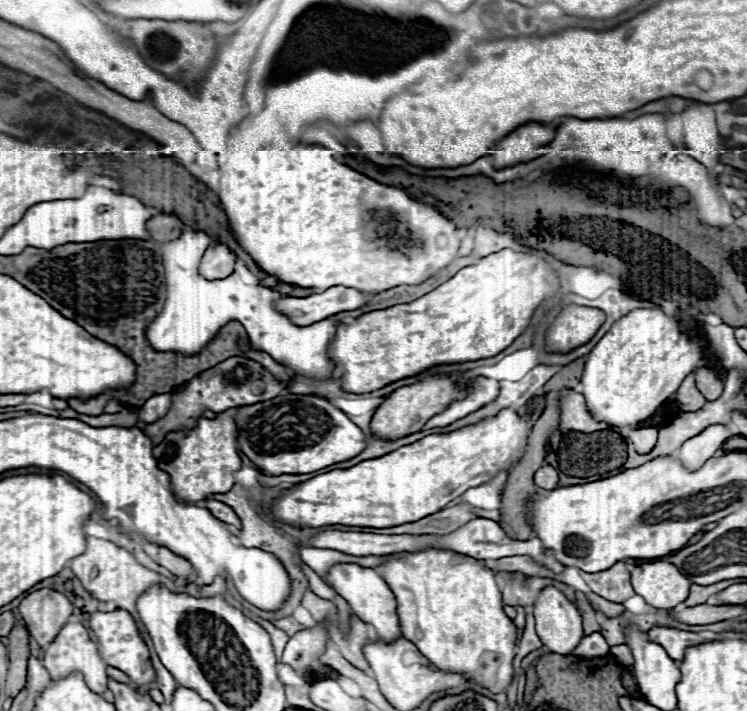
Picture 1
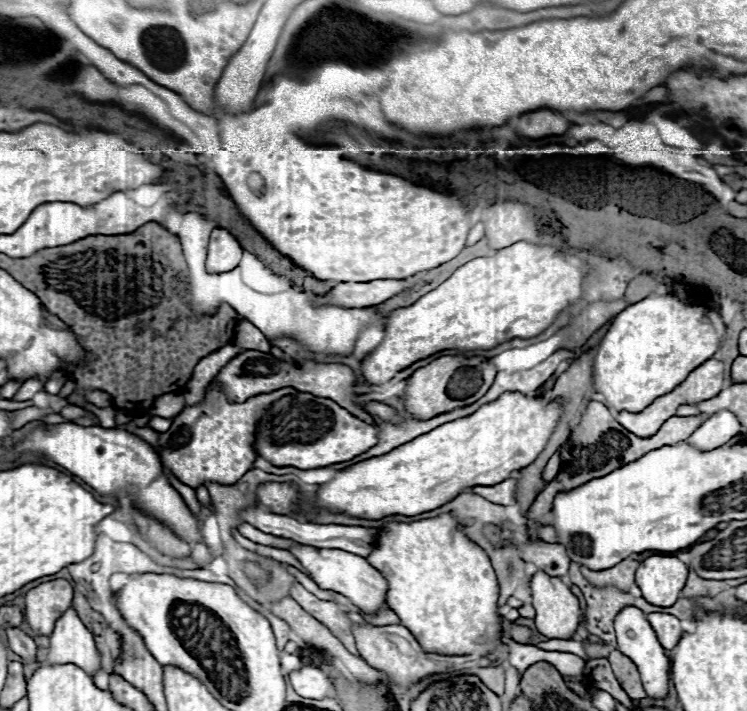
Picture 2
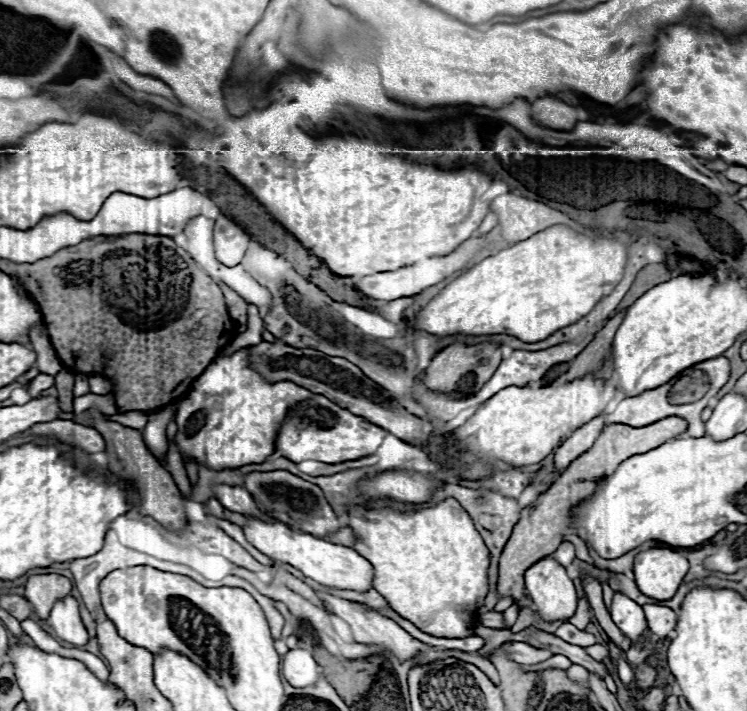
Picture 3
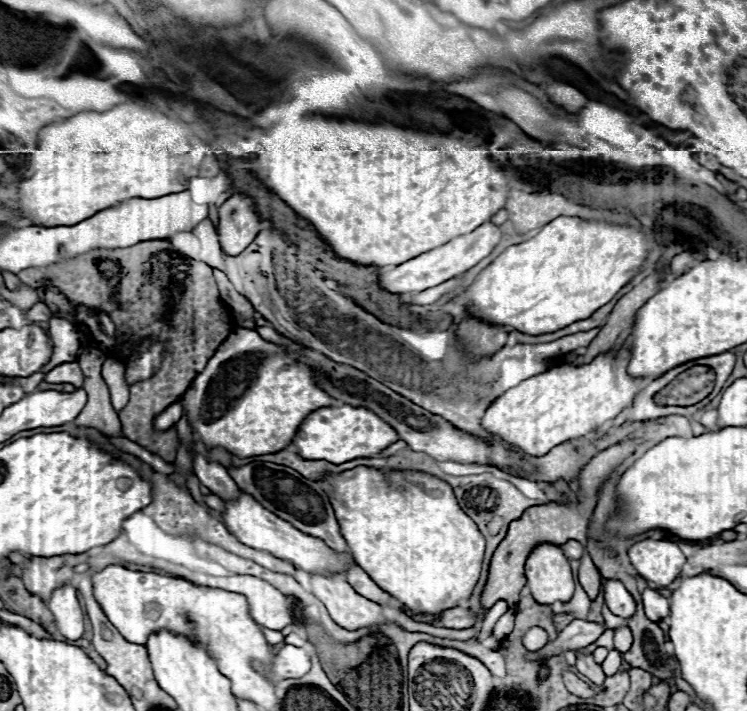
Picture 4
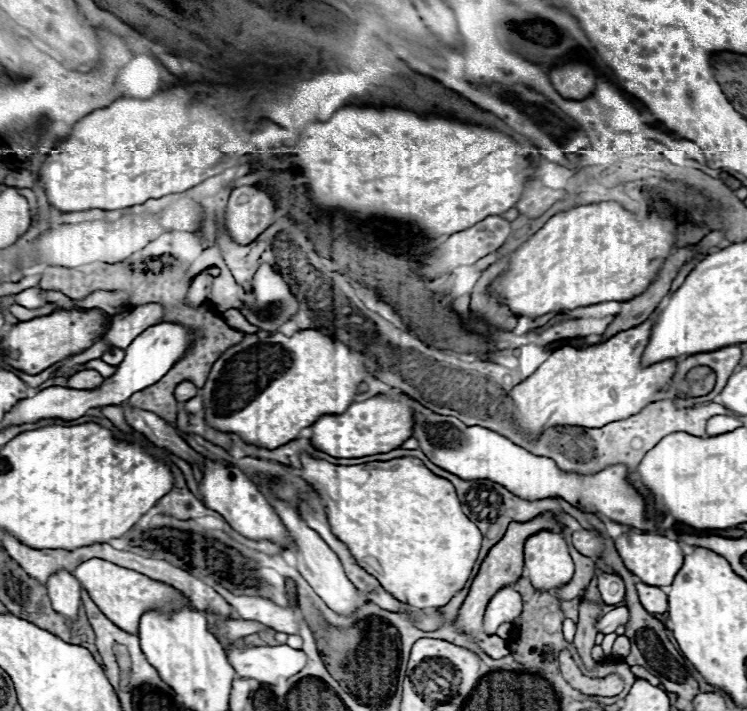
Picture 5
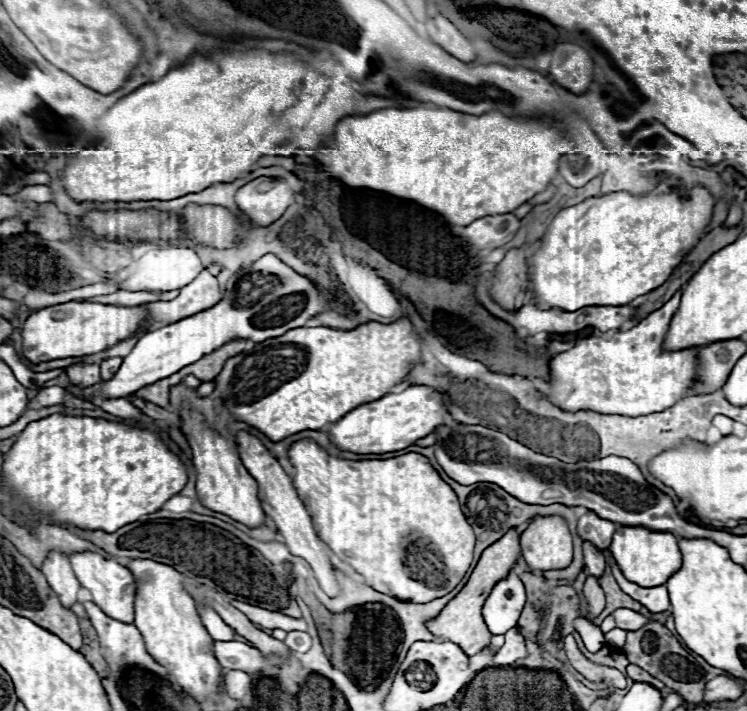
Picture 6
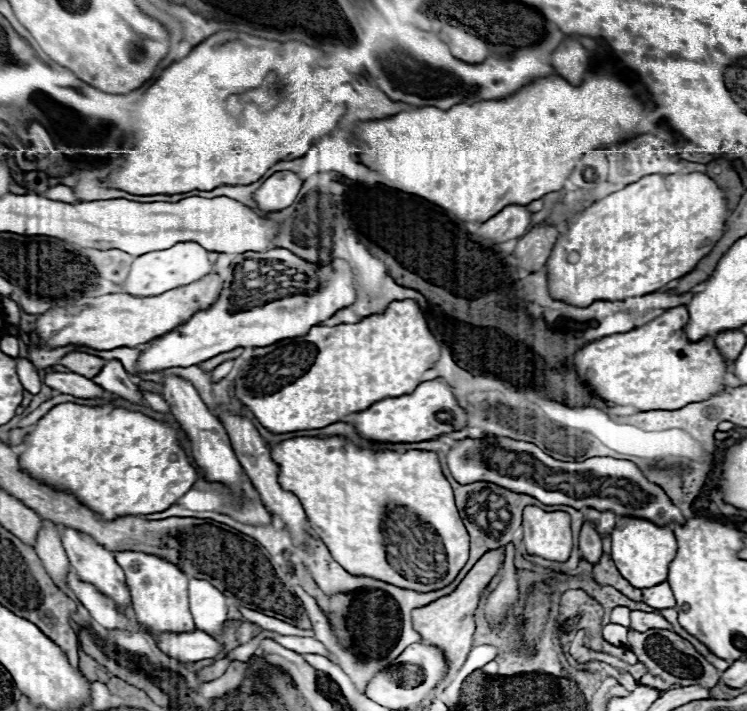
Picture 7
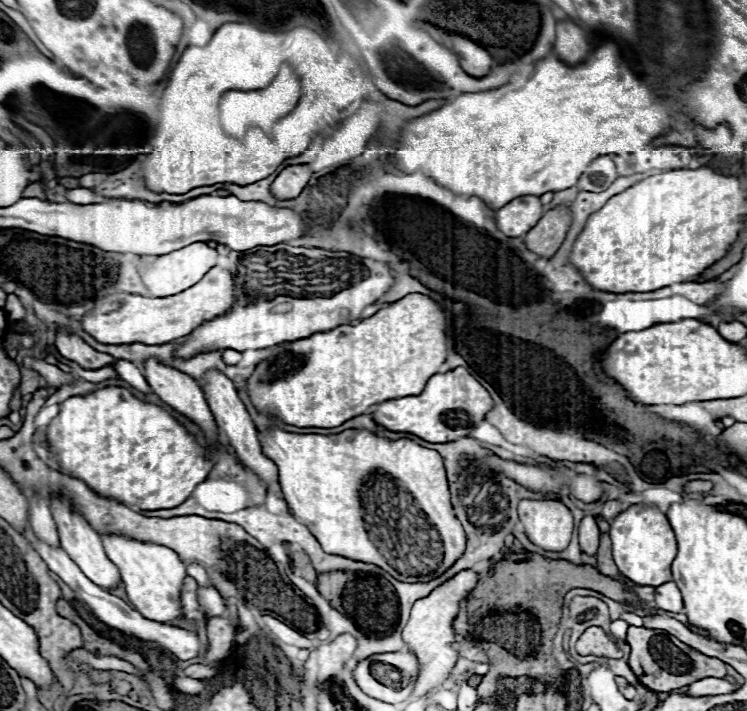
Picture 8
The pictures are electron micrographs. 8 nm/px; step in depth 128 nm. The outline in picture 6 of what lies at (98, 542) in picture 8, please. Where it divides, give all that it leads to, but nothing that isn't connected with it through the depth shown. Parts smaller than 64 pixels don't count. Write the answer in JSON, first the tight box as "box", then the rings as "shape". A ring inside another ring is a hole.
{"box":[70,552,136,624],"shape":[[[82,552],[82,554],[72,554],[70,556],[74,574],[86,590],[92,594],[92,602],[106,612],[106,616],[122,622],[122,624],[132,624],[134,622],[134,598],[136,598],[136,584],[134,576],[128,568],[120,566],[116,560],[102,558],[98,552]]]}

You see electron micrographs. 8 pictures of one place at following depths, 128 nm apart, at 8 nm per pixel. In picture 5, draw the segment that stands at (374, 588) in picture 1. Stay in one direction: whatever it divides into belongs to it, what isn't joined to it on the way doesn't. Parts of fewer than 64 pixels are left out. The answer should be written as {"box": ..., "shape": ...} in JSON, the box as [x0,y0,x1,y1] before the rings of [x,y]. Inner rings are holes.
{"box":[200,460,290,550],"shape":[[[206,460],[206,468],[202,470],[204,478],[200,484],[200,494],[202,502],[220,512],[224,520],[244,538],[248,540],[268,540],[278,544],[282,550],[290,548],[290,536],[286,536],[286,526],[282,524],[280,516],[274,512],[274,508],[268,504],[268,500],[260,494],[258,486],[252,484],[238,468],[230,468],[224,464],[218,464],[214,460]]]}

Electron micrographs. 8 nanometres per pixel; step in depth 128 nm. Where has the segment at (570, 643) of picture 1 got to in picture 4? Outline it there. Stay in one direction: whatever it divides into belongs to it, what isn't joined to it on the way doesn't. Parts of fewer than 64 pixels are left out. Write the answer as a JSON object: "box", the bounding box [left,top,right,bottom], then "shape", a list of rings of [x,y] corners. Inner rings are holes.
{"box":[526,544,574,604],"shape":[[[540,544],[526,560],[526,578],[538,604],[566,602],[574,596],[574,578],[560,546]]]}

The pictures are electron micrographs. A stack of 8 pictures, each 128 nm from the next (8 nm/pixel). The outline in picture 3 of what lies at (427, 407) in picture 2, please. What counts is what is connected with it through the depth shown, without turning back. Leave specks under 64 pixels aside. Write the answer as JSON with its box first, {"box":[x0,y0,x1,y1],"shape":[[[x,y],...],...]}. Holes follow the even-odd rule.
{"box":[424,342,502,394],"shape":[[[454,342],[432,358],[430,366],[426,368],[424,386],[428,390],[448,394],[468,372],[474,372],[478,376],[478,386],[482,386],[496,372],[500,362],[502,354],[500,346],[496,344],[486,342],[478,346],[464,346]]]}

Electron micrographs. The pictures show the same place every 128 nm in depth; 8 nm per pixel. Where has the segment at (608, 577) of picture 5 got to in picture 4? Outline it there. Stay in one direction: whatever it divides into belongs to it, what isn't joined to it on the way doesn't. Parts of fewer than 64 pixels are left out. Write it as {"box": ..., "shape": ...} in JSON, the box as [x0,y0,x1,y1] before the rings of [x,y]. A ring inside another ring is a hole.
{"box":[604,580,636,620],"shape":[[[608,580],[608,582],[606,582],[604,600],[606,600],[608,608],[610,608],[616,616],[620,616],[620,618],[624,618],[624,620],[628,620],[630,616],[634,616],[634,612],[636,612],[636,602],[634,602],[634,598],[630,596],[630,592],[628,592],[618,580]]]}

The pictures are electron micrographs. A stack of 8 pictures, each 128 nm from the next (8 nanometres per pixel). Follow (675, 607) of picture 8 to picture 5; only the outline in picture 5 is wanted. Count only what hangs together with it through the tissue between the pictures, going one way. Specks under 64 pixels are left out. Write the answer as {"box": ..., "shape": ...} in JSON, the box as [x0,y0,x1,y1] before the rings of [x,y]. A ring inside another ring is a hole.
{"box":[636,582,668,614],"shape":[[[638,582],[638,584],[636,584],[636,590],[638,590],[638,596],[640,596],[642,606],[644,606],[650,614],[664,614],[664,612],[668,610],[666,594],[664,594],[658,586],[648,586],[648,584]]]}

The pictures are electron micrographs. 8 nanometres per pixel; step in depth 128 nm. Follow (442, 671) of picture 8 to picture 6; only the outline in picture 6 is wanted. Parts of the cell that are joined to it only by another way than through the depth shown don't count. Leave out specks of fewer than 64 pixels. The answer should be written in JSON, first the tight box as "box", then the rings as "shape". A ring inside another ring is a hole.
{"box":[426,528,520,656],"shape":[[[510,528],[510,532],[506,532],[506,536],[502,536],[502,540],[498,540],[490,548],[486,548],[486,552],[482,554],[482,560],[476,564],[476,568],[474,568],[470,580],[466,582],[466,586],[462,588],[462,592],[454,600],[450,600],[450,604],[434,620],[430,620],[426,624],[434,636],[442,636],[444,640],[458,644],[468,656],[474,656],[474,654],[482,652],[486,646],[490,646],[492,634],[482,620],[482,604],[484,604],[486,596],[490,594],[490,588],[494,588],[494,584],[498,580],[502,580],[502,576],[508,576],[508,572],[514,568],[514,564],[520,556],[518,536],[520,536],[518,528]]]}

